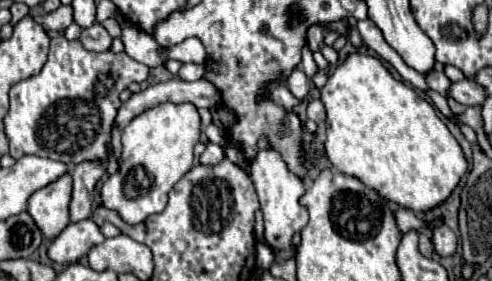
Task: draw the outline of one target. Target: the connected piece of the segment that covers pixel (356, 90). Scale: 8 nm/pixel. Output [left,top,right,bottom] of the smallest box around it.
[320,53,468,211]

